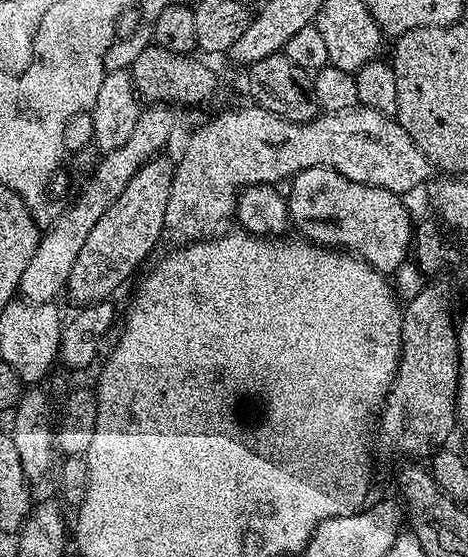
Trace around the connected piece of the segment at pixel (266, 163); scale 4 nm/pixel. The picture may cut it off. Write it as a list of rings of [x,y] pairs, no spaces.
[[[247,104],[239,110],[226,110],[206,122],[186,142],[182,159],[177,159],[174,167],[172,188],[168,192],[168,208],[164,212],[162,237],[174,248],[192,246],[195,242],[205,242],[219,233],[221,222],[235,217],[238,195],[248,186],[264,186],[281,183],[281,178],[289,179],[304,169],[323,166],[334,169],[341,176],[357,184],[374,185],[401,196],[417,186],[425,187],[435,177],[433,162],[416,148],[412,136],[391,115],[381,114],[367,106],[355,106],[339,114],[319,113],[311,122],[303,124],[289,122],[278,115],[255,104]]]

